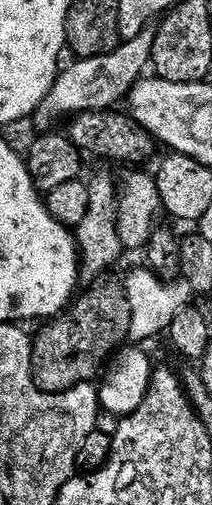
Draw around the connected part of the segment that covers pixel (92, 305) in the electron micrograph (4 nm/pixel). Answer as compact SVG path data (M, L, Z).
M98 284L96 288L89 291L94 291L94 293L87 294L81 302L78 300L72 308L46 324L49 325L45 329L47 353L43 358L39 357L33 362L33 382L44 393L65 393L69 389L74 389L76 385L92 382L94 380L93 376L97 372L100 374L106 362L129 341L129 332L131 331L131 303L125 294L124 284L100 285Z

